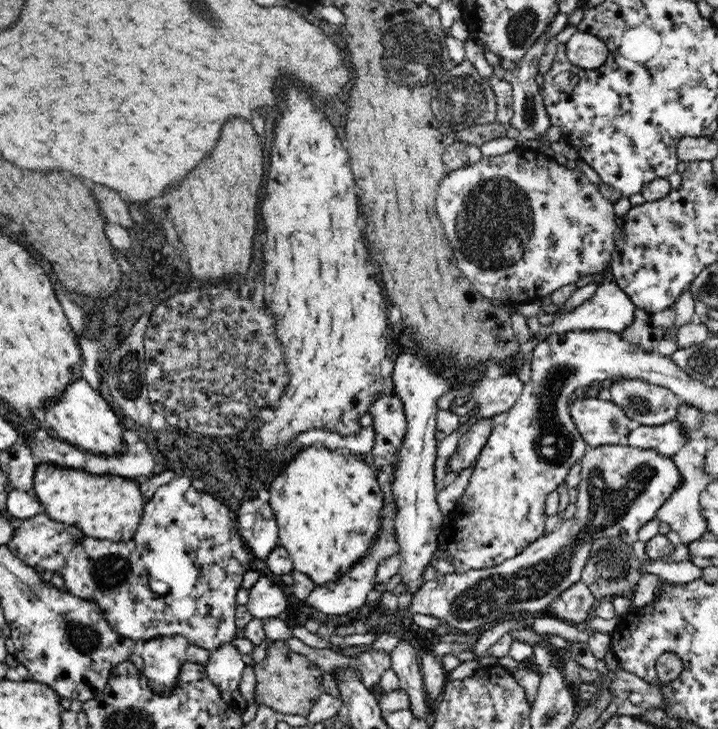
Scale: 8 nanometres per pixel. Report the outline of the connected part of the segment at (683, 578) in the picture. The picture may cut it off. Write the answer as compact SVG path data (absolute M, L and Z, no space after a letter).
M650 560L642 566L642 573L656 574L661 581L669 584L686 584L686 582L702 579L702 569L690 560L679 562Z

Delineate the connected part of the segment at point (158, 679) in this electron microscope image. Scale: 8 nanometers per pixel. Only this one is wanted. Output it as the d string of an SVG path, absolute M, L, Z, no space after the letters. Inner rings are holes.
M182 635L162 637L144 642L142 659L143 675L152 691L170 695L177 687L181 667L186 664L189 642Z

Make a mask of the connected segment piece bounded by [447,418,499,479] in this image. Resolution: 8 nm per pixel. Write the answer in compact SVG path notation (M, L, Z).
M497 418L478 419L459 439L455 452L447 463L451 470L449 475L452 476L452 479L458 476L457 473L459 474L468 468L468 465L475 464L498 420Z

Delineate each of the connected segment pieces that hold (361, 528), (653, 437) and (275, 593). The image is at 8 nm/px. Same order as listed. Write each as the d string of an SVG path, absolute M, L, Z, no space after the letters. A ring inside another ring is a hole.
M324 446L305 447L286 463L268 490L269 505L278 524L279 544L288 551L293 568L306 574L316 585L331 583L353 567L377 538L384 497L374 475L374 467L366 465L362 457Z
M674 420L660 426L640 425L634 428L628 434L627 446L643 450L654 450L671 457L690 441L691 436L686 435L680 423Z
M271 575L261 576L249 589L249 599L245 606L256 618L281 618L288 606L288 590L282 584L272 581Z

